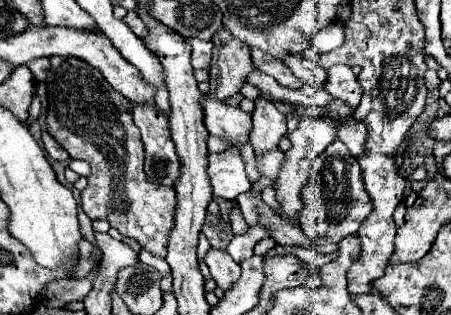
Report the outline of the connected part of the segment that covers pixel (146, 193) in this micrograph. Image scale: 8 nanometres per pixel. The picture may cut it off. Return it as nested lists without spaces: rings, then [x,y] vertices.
[[[49,57],[51,69],[47,73],[47,131],[67,149],[71,159],[83,159],[91,165],[91,175],[87,177],[87,187],[81,191],[81,207],[89,219],[105,219],[113,229],[117,229],[123,237],[135,239],[141,249],[165,257],[167,255],[167,237],[173,229],[175,215],[175,191],[173,187],[161,187],[147,181],[143,173],[143,141],[137,125],[133,125],[131,103],[121,97],[105,77],[77,57]]]

